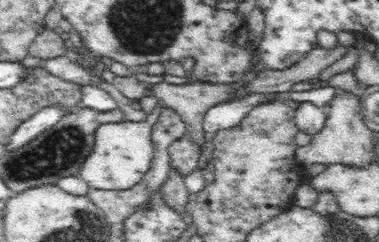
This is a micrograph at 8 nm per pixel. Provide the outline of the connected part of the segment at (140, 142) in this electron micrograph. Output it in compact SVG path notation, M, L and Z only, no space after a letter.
M152 119L134 123L108 123L98 128L95 147L79 169L79 177L99 190L127 190L139 184L151 168L154 148L151 140Z

